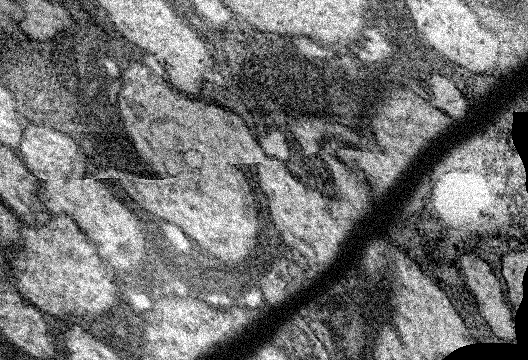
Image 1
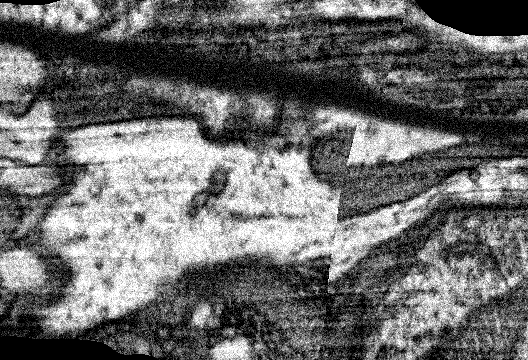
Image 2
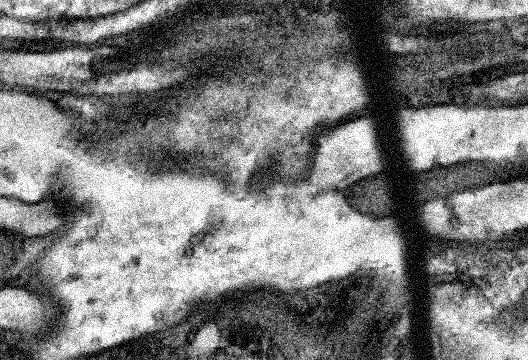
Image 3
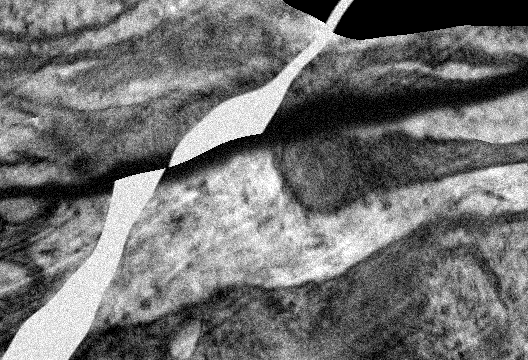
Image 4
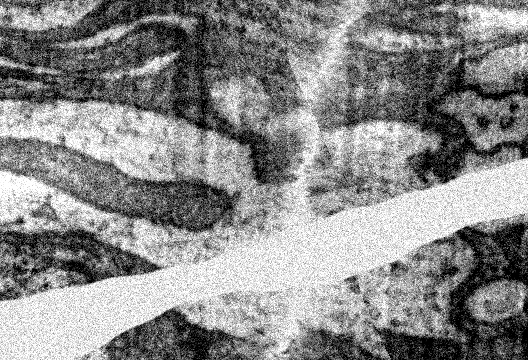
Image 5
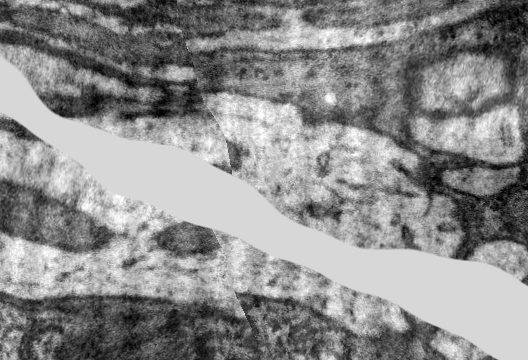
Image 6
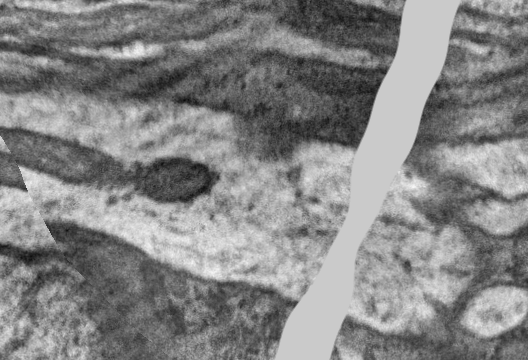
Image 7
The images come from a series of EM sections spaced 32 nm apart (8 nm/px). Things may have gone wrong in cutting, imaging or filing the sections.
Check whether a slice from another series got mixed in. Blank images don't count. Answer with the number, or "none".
1

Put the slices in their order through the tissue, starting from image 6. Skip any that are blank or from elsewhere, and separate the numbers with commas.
6, 7, 4, 5, 3, 2

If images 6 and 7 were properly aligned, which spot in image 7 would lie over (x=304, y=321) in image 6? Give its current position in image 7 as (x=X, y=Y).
(x=279, y=310)

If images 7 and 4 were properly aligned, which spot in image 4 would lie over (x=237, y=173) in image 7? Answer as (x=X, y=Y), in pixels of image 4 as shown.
(x=256, y=159)

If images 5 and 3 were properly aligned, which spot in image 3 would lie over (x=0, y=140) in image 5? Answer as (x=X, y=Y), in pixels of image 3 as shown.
(x=503, y=158)

